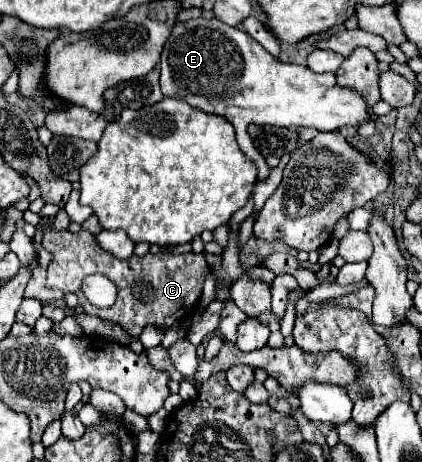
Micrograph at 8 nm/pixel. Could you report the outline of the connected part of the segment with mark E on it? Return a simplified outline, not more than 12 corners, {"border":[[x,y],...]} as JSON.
{"border":[[216,18],[178,22],[164,96],[228,118],[336,132],[370,118],[334,74],[284,64]]}

